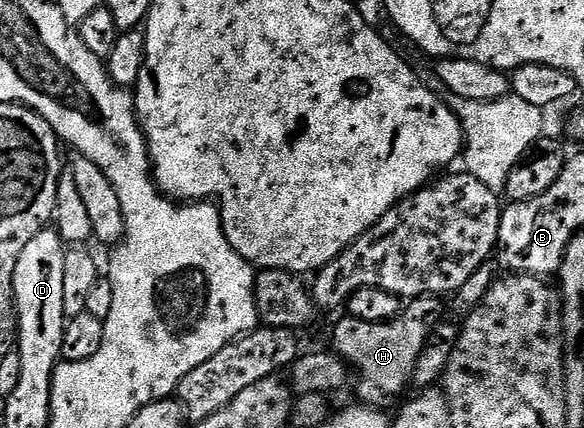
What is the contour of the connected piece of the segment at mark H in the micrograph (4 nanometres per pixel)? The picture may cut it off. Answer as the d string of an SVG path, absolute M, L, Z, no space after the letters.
M431 295L414 298L408 302L409 307L404 308L402 315L395 317L392 321L379 321L377 324L371 324L368 321L357 320L355 317L347 315L336 325L333 335L334 350L350 366L353 366L357 371L359 369L361 373L359 393L364 402L373 405L380 404L379 401L382 397L395 395L406 384L410 384L415 373L415 365L426 349L427 342L434 336L434 332L444 320L443 309L438 301L440 301L438 298Z

